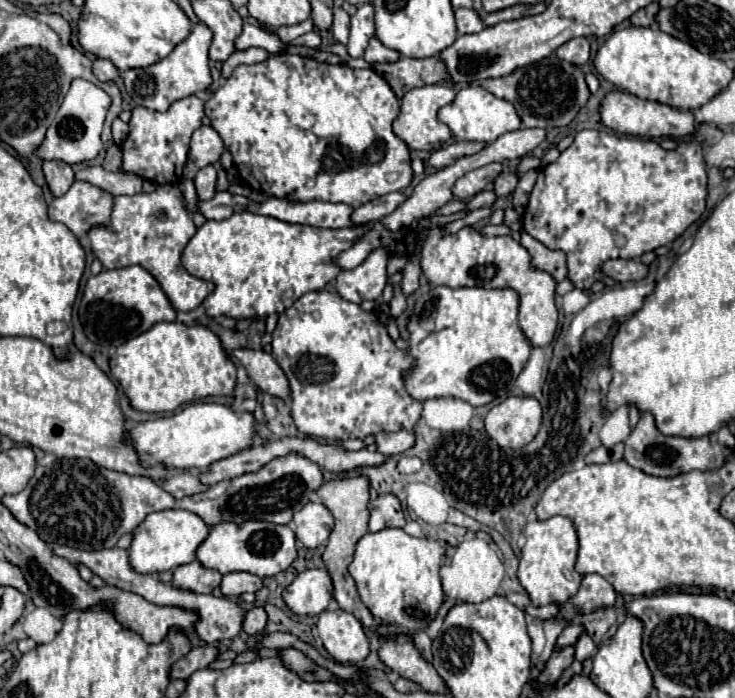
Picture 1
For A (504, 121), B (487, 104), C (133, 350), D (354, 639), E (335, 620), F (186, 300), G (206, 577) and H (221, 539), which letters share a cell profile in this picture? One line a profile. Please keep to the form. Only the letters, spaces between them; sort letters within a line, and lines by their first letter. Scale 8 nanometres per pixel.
A B
C
D E
F
G
H

